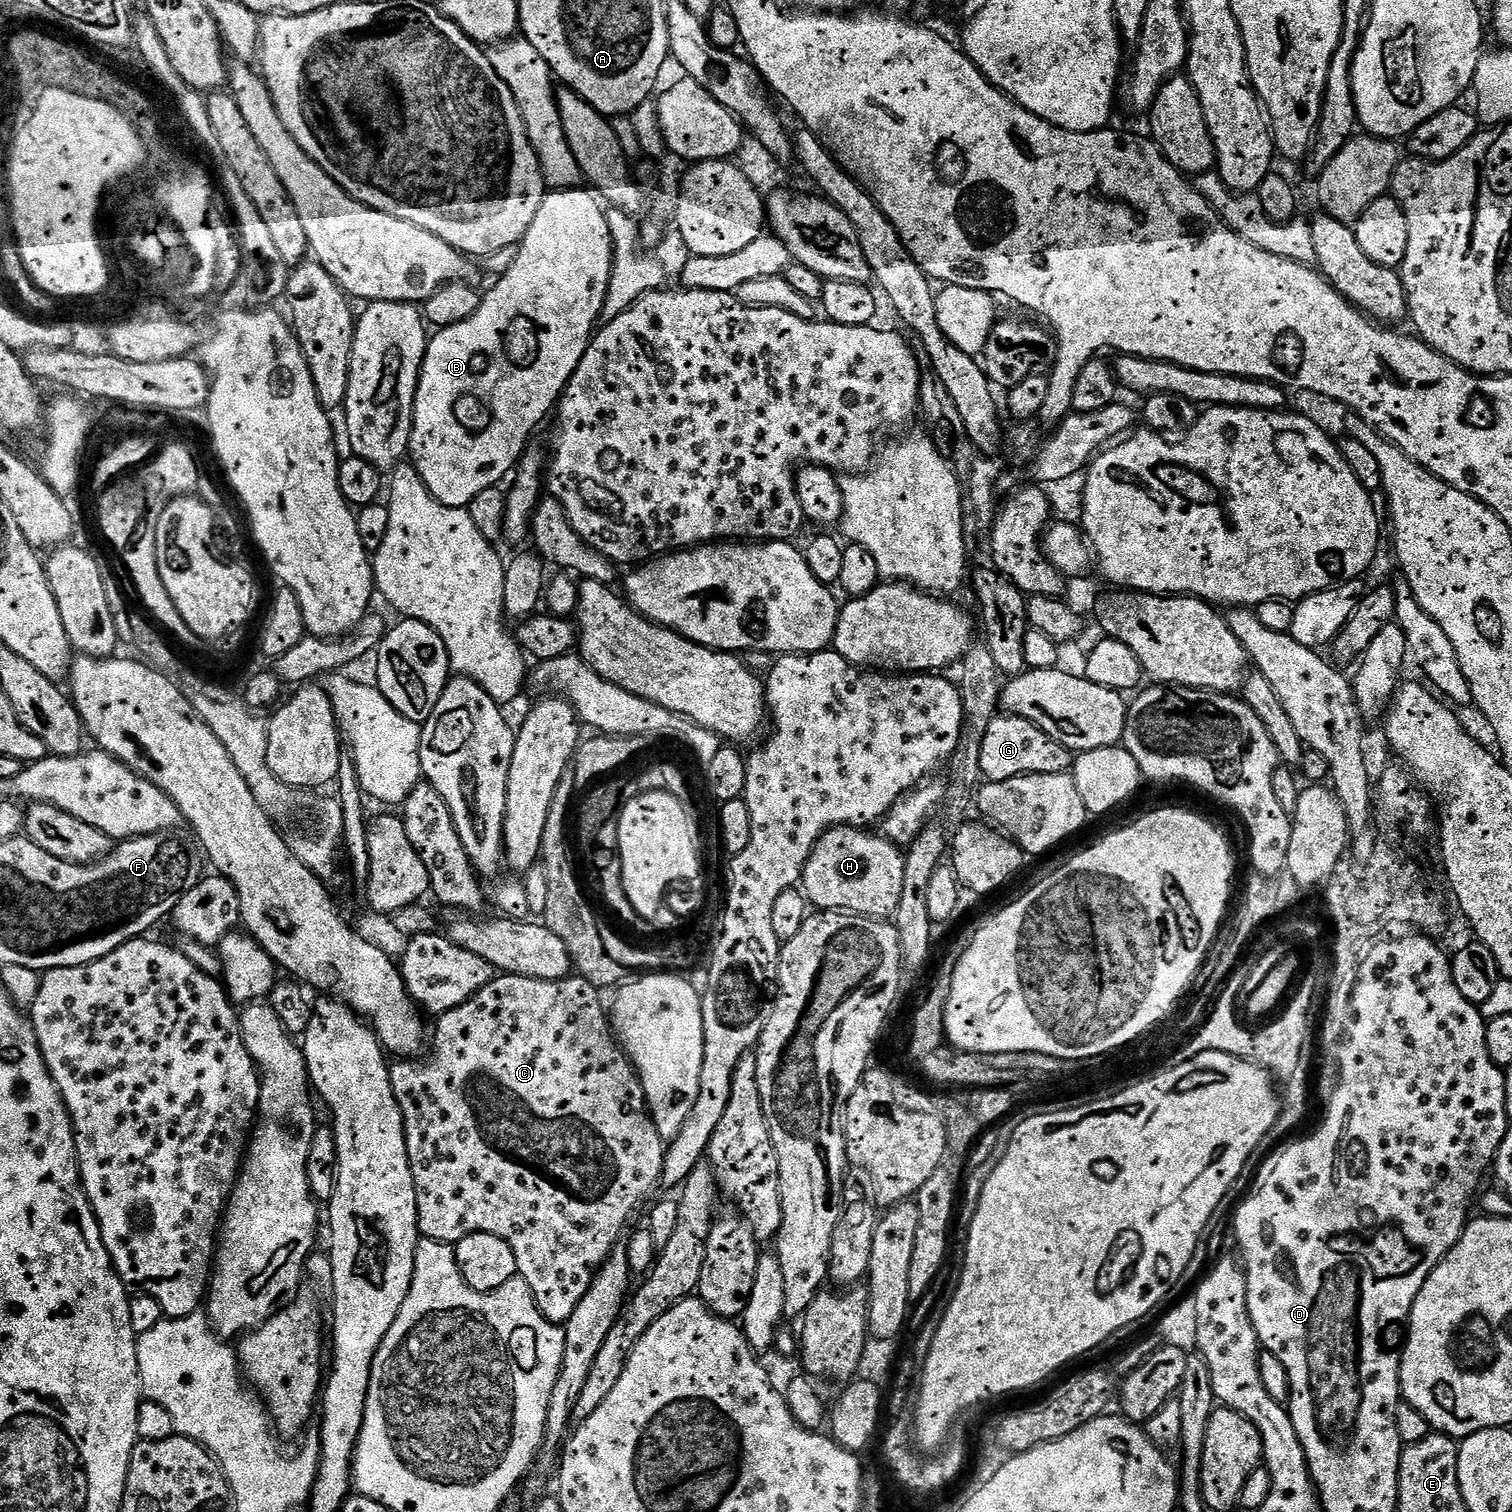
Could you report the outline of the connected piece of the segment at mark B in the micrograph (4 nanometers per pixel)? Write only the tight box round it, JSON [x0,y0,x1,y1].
[408,187,613,508]

